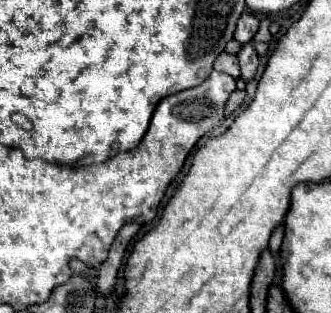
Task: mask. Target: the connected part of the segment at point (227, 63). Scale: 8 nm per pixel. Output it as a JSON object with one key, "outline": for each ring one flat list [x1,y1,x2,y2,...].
{"outline":[[221,53,217,59,215,59,215,69,217,71,223,71,235,79,239,79,239,61,237,61,237,55,231,55,231,53]]}

